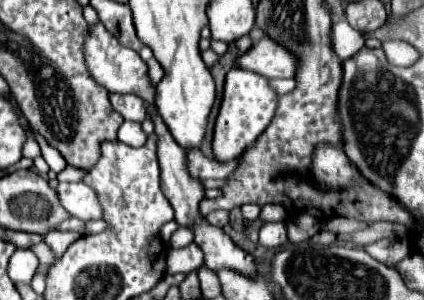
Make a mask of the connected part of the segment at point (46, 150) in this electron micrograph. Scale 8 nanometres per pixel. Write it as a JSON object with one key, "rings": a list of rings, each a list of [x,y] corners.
{"rings":[[[31,132],[33,136],[35,136],[35,140],[39,142],[39,146],[41,146],[41,154],[43,154],[43,158],[45,158],[45,162],[49,164],[49,168],[53,170],[53,172],[61,172],[65,166],[67,166],[67,162],[63,160],[63,156],[55,150],[55,148],[51,148],[39,134],[35,134],[35,132]]]}

